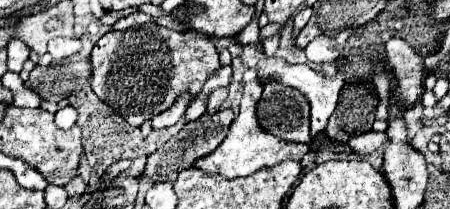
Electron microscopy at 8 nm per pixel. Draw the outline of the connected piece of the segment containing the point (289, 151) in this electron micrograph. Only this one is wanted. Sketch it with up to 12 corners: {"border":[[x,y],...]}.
{"border":[[246,76],[228,138],[194,168],[226,178],[302,160],[308,144],[260,128],[262,86]]}

